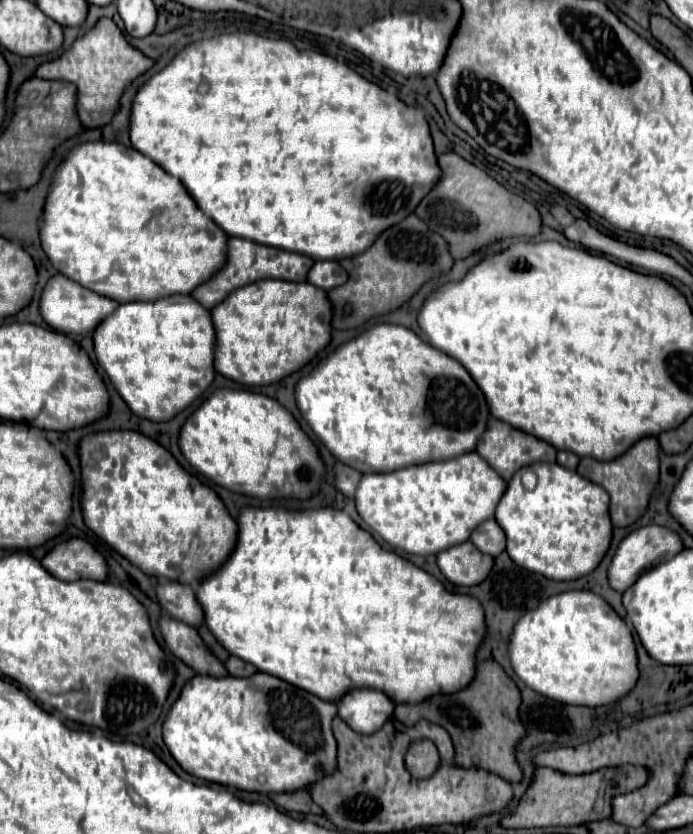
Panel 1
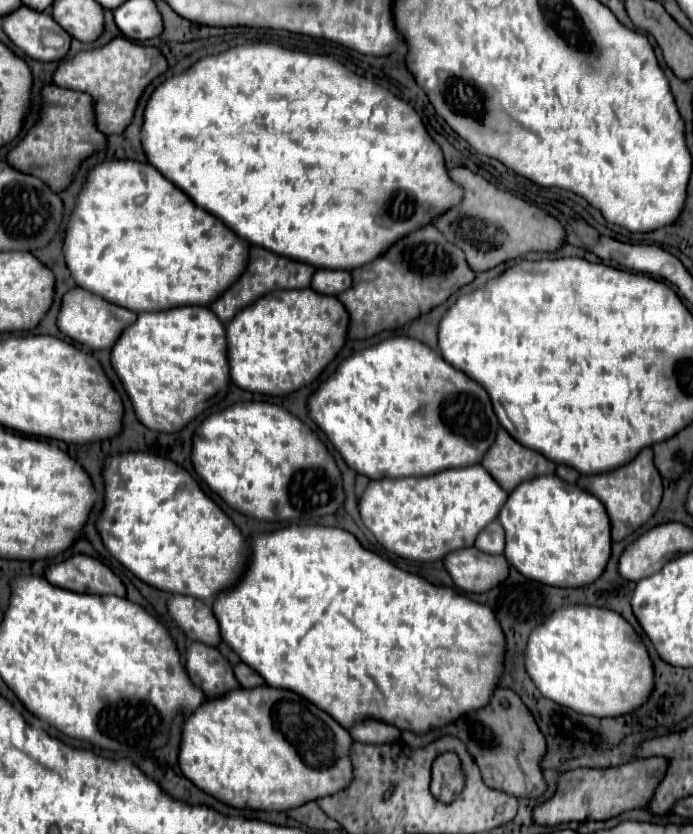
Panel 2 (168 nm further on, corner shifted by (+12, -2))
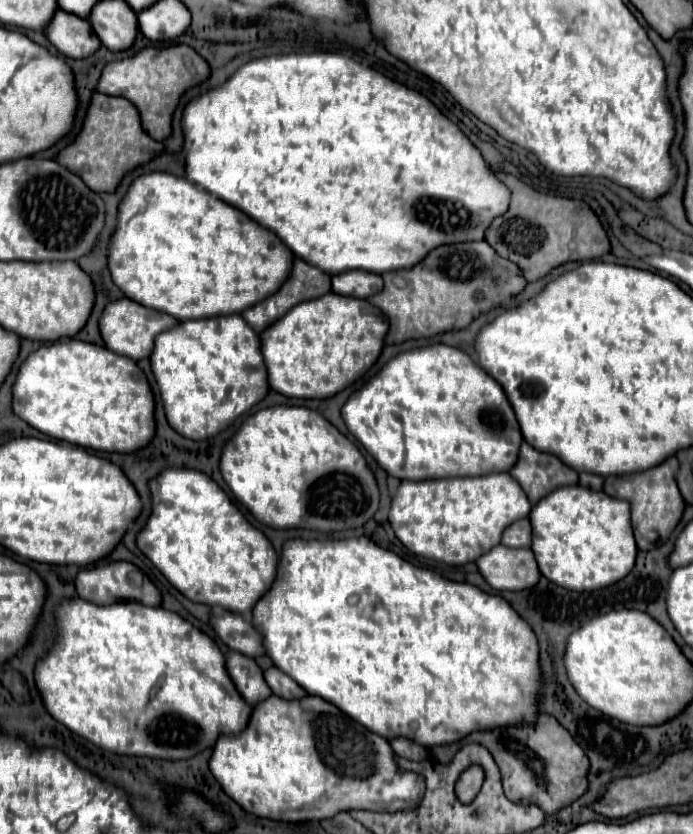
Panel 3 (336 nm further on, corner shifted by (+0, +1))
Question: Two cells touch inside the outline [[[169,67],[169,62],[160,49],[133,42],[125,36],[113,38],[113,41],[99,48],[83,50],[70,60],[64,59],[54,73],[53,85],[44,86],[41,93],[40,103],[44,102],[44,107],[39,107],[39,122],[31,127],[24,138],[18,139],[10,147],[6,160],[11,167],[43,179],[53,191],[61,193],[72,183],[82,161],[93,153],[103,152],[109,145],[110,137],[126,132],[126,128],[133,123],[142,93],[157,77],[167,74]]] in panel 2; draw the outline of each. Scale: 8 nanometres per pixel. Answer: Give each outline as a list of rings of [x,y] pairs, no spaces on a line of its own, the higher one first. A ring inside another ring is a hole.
[[[120,36],[107,45],[83,50],[70,60],[64,59],[54,73],[57,87],[88,93],[94,101],[97,126],[106,136],[120,136],[133,123],[142,93],[157,77],[167,74],[169,62],[164,52]]]
[[[56,84],[44,86],[40,97],[40,103],[44,102],[44,107],[40,109],[40,119],[35,126],[31,127],[29,133],[21,139],[18,139],[7,154],[7,161],[11,167],[15,167],[18,171],[35,175],[43,179],[53,191],[61,193],[64,191],[74,175],[78,173],[78,169],[82,165],[82,161],[88,159],[93,153],[103,152],[109,145],[109,137],[103,134],[97,126],[96,110],[92,96],[88,93],[57,87]]]

